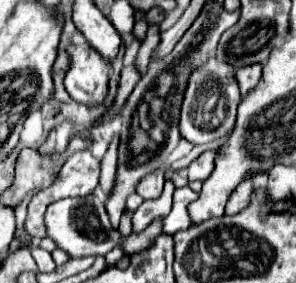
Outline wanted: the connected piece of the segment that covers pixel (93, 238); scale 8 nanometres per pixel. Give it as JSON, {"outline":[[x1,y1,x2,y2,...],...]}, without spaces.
{"outline":[[86,196,84,200,80,198,64,198,48,206,46,212,46,224,48,224,48,236,58,244,58,248,66,250,70,258,84,258,84,256,106,256,112,248,122,246,122,252,126,256,134,256,138,252,148,250,154,240,162,234,162,218,152,220,152,224,142,230,140,234,130,234,122,236,118,230,114,230,108,222,108,214,104,210,96,210,96,202,102,202,98,196]]}

